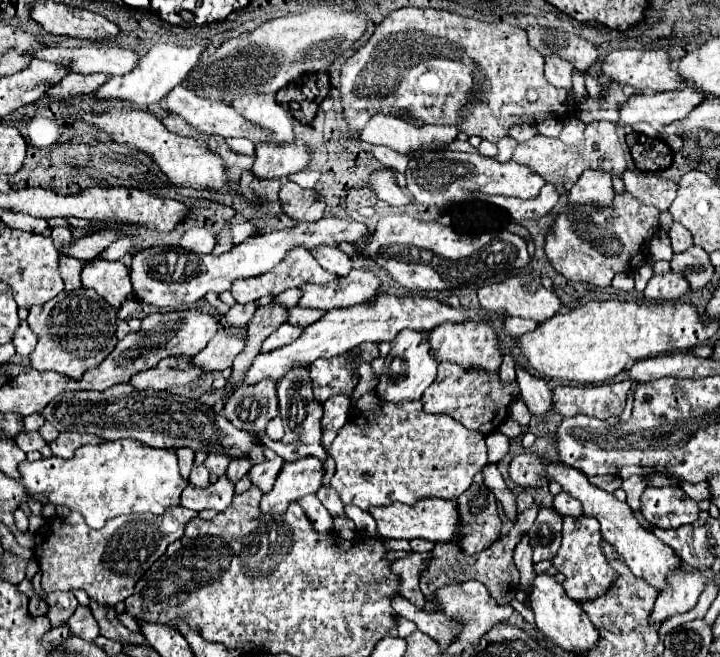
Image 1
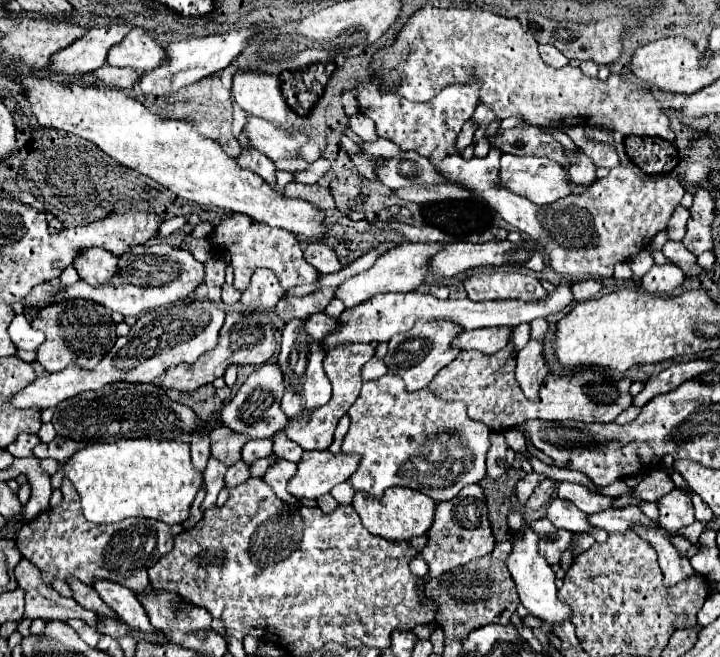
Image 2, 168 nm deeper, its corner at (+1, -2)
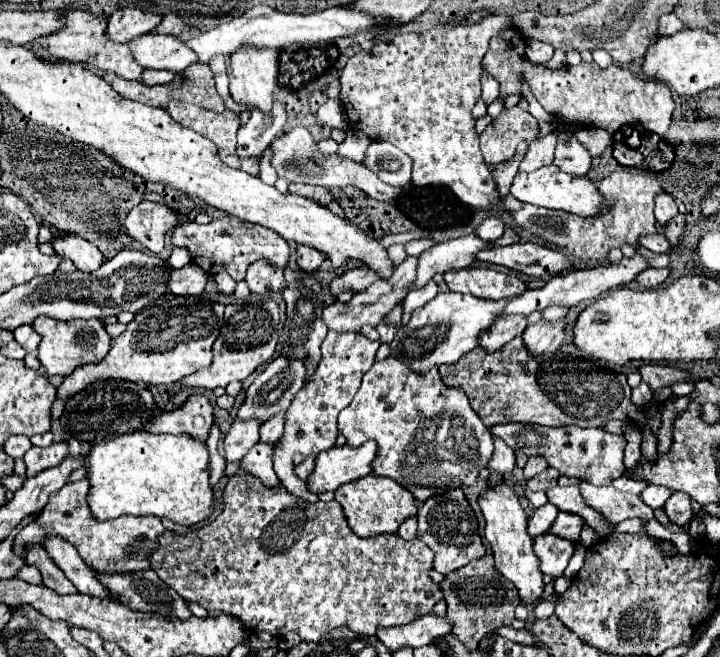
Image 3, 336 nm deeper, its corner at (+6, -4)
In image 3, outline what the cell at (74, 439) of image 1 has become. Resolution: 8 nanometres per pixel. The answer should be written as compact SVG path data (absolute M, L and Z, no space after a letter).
M59 442L59 444L51 444L49 448L31 448L27 454L25 454L25 464L27 464L27 478L31 476L37 476L39 472L43 472L45 468L51 468L51 466L57 466L65 454L67 454L67 444Z

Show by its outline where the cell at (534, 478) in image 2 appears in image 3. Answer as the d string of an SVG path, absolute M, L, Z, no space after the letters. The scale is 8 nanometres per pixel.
M531 456L529 462L525 464L523 472L525 472L525 478L531 478L535 474L539 474L543 468L547 468L547 460L543 456Z

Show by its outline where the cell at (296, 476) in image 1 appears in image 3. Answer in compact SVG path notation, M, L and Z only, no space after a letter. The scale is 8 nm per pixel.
M369 440L359 448L335 446L317 456L317 468L309 476L309 490L319 494L337 490L341 484L359 480L371 474L373 458L377 456L377 442Z

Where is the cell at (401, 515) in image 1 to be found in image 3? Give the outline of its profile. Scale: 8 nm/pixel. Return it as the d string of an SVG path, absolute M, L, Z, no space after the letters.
M373 476L343 484L335 490L335 500L341 504L345 512L345 520L349 528L357 536L371 536L371 534L385 534L385 532L397 532L397 528L403 524L405 518L417 514L415 498L409 494L401 484L397 484L391 478L385 476Z

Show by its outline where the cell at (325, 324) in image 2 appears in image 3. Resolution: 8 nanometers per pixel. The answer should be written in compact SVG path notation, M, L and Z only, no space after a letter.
M407 256L399 266L397 272L393 274L393 280L375 280L367 290L355 292L355 296L349 302L335 302L331 306L325 308L323 318L329 330L335 332L359 332L361 326L371 324L377 326L397 304L401 304L405 300L405 296L409 294L415 278L417 278L417 256Z

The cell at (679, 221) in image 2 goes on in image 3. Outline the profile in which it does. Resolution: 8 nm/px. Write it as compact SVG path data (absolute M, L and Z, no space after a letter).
M665 192L657 194L655 196L655 218L657 218L657 222L663 226L673 216L677 216L677 204L675 204L673 196L671 194L665 194Z

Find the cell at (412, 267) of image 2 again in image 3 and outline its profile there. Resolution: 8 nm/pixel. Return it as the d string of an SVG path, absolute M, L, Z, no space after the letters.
M473 234L433 246L431 250L419 256L417 284L413 284L413 288L421 288L437 272L449 272L449 270L461 270L461 268L473 266L477 260L477 254L485 248L493 248L493 244Z

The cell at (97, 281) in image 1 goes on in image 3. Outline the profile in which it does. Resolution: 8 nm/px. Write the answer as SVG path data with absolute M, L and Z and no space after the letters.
M63 232L61 236L55 236L51 244L53 244L55 254L73 260L73 264L81 272L93 272L103 264L103 254L97 250L97 246L77 234Z

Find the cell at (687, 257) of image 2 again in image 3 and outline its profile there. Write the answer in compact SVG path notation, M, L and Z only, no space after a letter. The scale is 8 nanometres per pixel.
M645 234L645 236L639 236L637 246L647 248L647 250L651 250L655 254L669 254L671 252L671 244L661 234Z

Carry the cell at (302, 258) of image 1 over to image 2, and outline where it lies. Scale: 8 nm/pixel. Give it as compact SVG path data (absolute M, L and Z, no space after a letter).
M232 214L230 218L222 220L214 232L208 236L210 244L214 250L230 250L232 254L232 268L234 268L234 282L232 286L238 292L244 292L250 286L250 278L254 274L256 268L270 268L276 278L280 280L284 290L290 290L294 286L302 286L302 284L314 284L318 280L318 270L314 270L314 266L310 266L302 254L300 242L294 234L290 234L288 230L280 230L280 228L272 228L266 226L264 222L252 220L246 214Z

